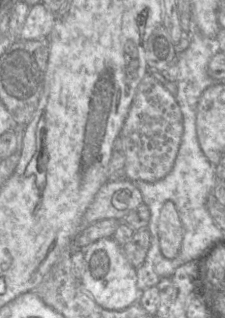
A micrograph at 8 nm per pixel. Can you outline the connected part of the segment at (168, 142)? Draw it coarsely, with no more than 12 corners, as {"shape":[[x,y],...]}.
{"shape":[[148,72],[119,134],[126,178],[173,168],[182,134],[175,97]]}

